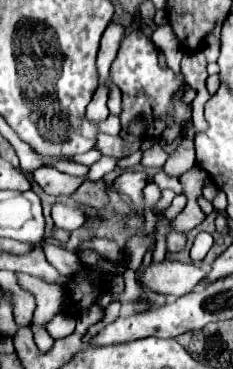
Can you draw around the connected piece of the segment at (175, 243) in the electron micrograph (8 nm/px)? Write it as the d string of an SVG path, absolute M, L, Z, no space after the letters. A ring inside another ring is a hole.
M170 232L166 238L166 244L168 244L168 252L178 252L184 248L186 236L182 232Z

